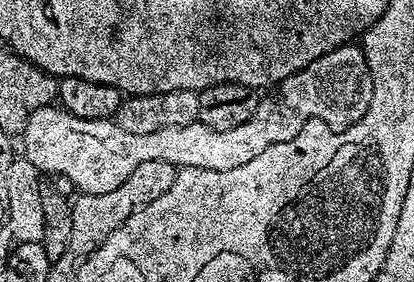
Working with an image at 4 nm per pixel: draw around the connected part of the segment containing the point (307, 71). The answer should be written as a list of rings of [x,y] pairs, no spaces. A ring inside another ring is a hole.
[[[355,43],[337,47],[321,55],[321,59],[313,59],[309,67],[301,67],[301,71],[289,75],[264,93],[267,94],[259,97],[253,115],[249,115],[245,123],[240,123],[229,131],[213,131],[211,127],[196,123],[189,127],[165,127],[165,131],[152,131],[150,135],[129,135],[129,131],[121,131],[121,127],[117,127],[111,119],[105,121],[77,119],[71,113],[66,113],[58,104],[52,103],[45,107],[37,107],[37,111],[29,115],[21,130],[21,138],[23,137],[21,153],[29,159],[29,163],[33,163],[33,167],[39,169],[40,174],[65,175],[80,194],[89,195],[105,195],[105,191],[121,187],[121,183],[125,183],[125,179],[129,179],[131,172],[141,167],[141,163],[164,161],[183,171],[186,169],[233,171],[233,167],[241,167],[241,163],[249,163],[249,159],[261,155],[265,147],[273,147],[273,143],[285,143],[293,139],[302,129],[306,129],[309,123],[346,127],[361,120],[367,110],[369,96],[369,74],[362,48]]]

